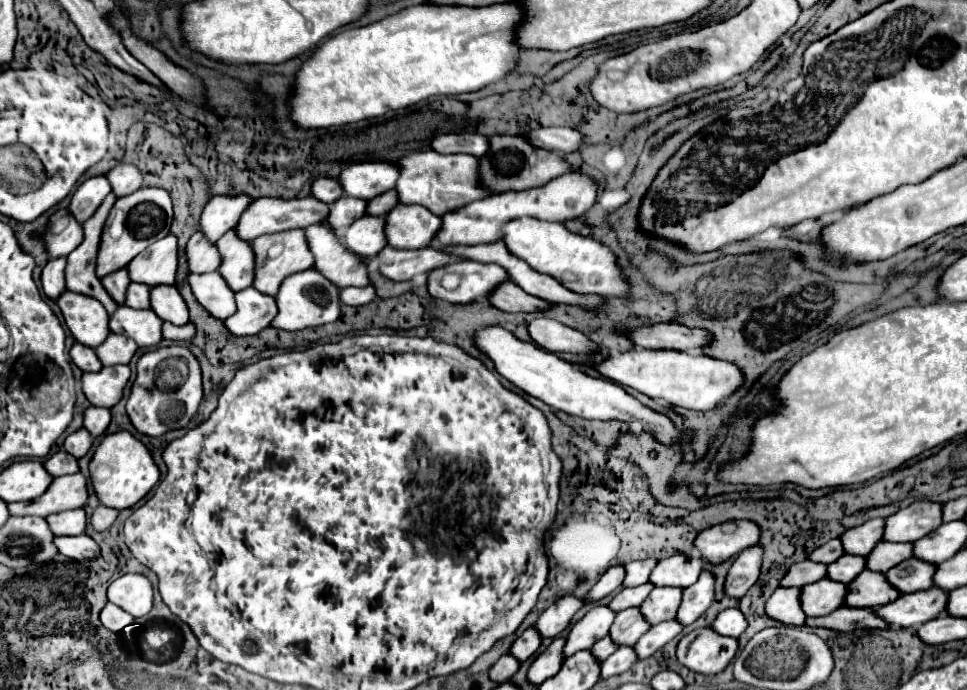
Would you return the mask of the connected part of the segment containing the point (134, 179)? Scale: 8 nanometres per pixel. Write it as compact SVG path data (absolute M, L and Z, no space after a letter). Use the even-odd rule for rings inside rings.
M118 164L114 166L108 174L106 174L110 186L112 186L112 192L120 198L120 196L128 196L132 194L134 190L138 190L142 186L142 180L140 180L140 170L136 170L134 166L128 166L128 164Z

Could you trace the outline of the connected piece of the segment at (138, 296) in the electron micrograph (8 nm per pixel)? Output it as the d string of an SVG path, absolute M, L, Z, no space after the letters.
M130 284L126 290L126 304L136 308L136 310L146 310L150 308L150 288L140 286L140 284Z

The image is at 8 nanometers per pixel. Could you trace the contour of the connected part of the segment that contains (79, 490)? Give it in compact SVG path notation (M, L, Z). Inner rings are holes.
M76 472L70 476L54 478L52 484L48 486L48 490L32 502L8 504L8 512L10 512L10 516L42 516L42 518L46 518L56 512L82 508L86 500L88 500L86 478L80 472Z

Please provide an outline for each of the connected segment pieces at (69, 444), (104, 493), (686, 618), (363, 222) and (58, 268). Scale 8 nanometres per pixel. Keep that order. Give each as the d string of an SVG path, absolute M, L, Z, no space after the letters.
M80 428L80 430L74 432L74 434L70 434L70 436L64 440L64 450L66 450L68 454L72 454L74 458L82 458L82 456L90 450L90 446L92 446L92 436L90 436L84 428Z
M116 432L116 434L106 436L100 442L100 446L96 448L96 452L88 464L88 470L90 470L92 488L94 488L100 504L114 508L114 510L132 508L160 480L160 470L154 464L152 454L130 432Z
M702 572L696 584L684 588L676 622L680 622L682 626L692 624L696 618L700 618L706 612L712 600L714 600L714 576L710 572Z
M362 216L352 222L344 234L344 244L350 252L366 258L376 256L384 246L384 218L380 216Z
M58 258L58 260L50 260L42 270L42 278L40 278L42 290L50 300L56 300L66 290L64 266L66 266L66 258Z

